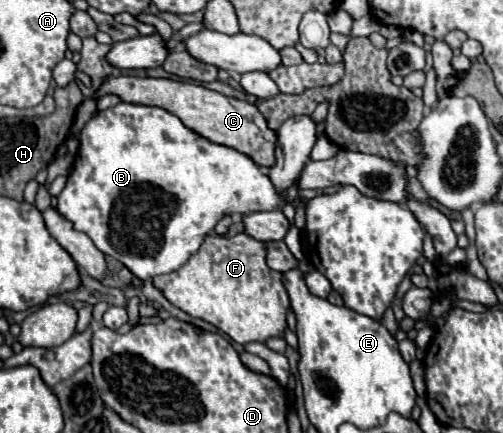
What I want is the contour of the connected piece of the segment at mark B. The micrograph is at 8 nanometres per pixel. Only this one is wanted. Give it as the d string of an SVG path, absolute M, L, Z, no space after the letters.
M119 102L117 106L113 108L107 108L107 110L101 110L97 112L87 124L85 128L81 130L79 134L79 152L77 152L77 158L75 158L75 164L73 164L73 170L71 174L67 176L67 184L63 188L63 192L59 194L59 212L65 220L69 220L73 224L75 230L87 234L93 244L107 256L123 262L133 276L141 278L141 280L151 280L153 276L157 274L167 274L167 272L175 272L179 270L193 252L199 250L199 246L203 244L205 236L213 232L215 224L223 218L223 216L233 216L233 214L239 214L239 216L249 216L253 212L267 212L267 210L277 210L281 206L287 204L287 196L283 192L279 192L273 184L271 184L271 178L263 172L263 168L259 164L255 164L247 154L235 150L235 148L229 148L229 146L223 146L223 144L215 144L207 138L203 138L201 134L197 134L195 130L187 128L175 114L163 110L163 108L153 108L153 106L139 106L139 104L129 104L129 102Z

